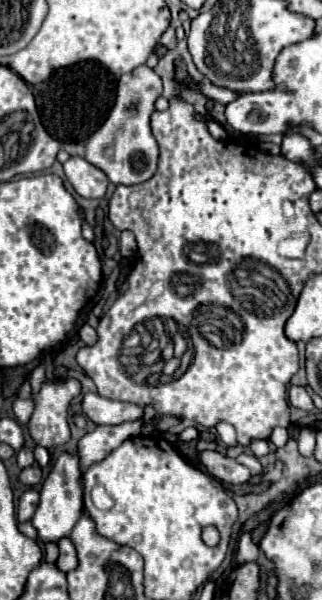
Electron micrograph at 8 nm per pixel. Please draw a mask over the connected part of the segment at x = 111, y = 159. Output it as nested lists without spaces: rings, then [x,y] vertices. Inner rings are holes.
[[[146,64],[120,76],[114,108],[110,110],[106,122],[86,140],[86,154],[84,154],[84,158],[92,166],[100,168],[112,184],[134,186],[154,176],[158,162],[158,142],[150,130],[150,116],[154,112],[154,102],[160,94],[162,94],[162,80]]]

